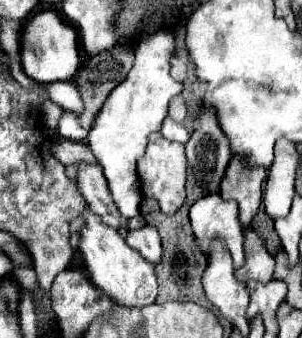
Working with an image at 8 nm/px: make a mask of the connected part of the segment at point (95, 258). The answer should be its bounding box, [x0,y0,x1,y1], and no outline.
[79,206,157,308]

